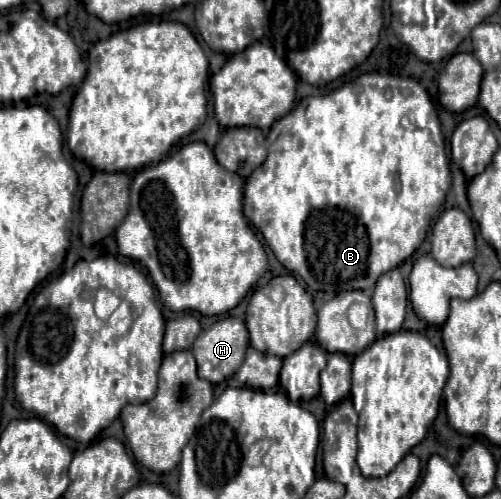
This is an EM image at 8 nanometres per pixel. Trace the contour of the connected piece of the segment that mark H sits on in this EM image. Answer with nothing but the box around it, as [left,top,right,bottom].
[192,317,248,383]

